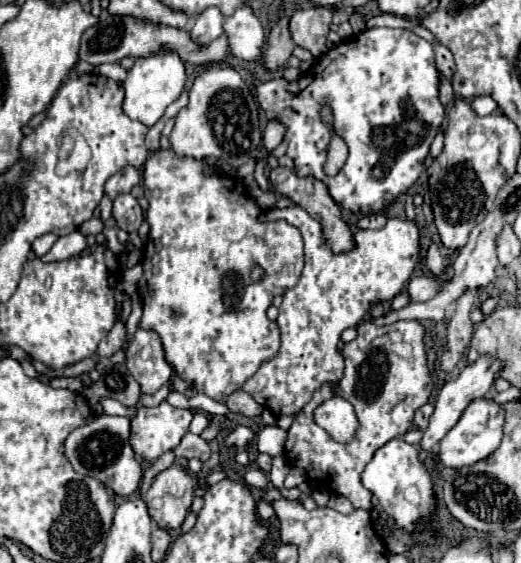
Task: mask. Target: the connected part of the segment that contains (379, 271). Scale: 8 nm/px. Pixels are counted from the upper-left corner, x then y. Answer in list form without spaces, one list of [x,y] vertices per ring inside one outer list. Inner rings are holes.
[[[299,206],[265,210],[259,220],[283,220],[299,228],[305,242],[305,268],[297,286],[283,294],[283,302],[279,306],[279,354],[265,362],[257,374],[243,384],[243,390],[279,418],[297,416],[311,402],[311,396],[323,384],[329,384],[333,388],[333,396],[315,408],[313,420],[337,442],[349,442],[357,430],[357,416],[353,406],[337,394],[337,384],[343,378],[345,368],[345,360],[337,344],[341,340],[341,332],[349,326],[357,326],[371,310],[373,302],[389,302],[407,286],[419,258],[419,228],[411,220],[389,218],[381,230],[357,232],[355,250],[335,256],[321,238],[319,222]]]

